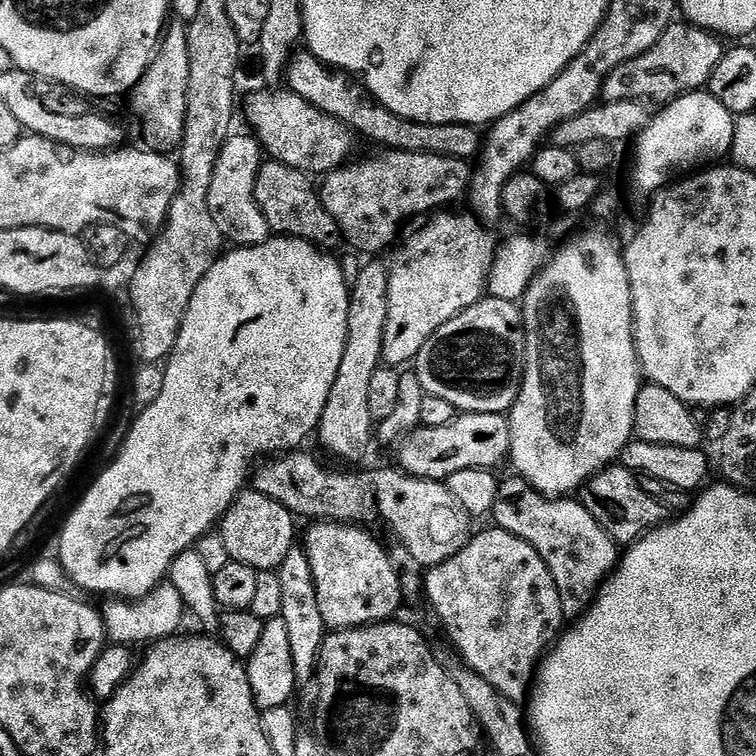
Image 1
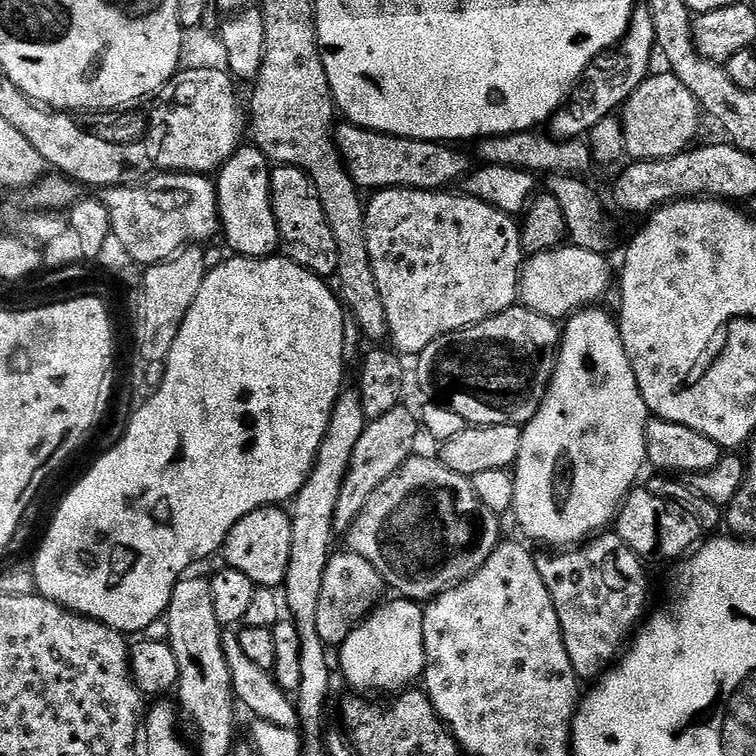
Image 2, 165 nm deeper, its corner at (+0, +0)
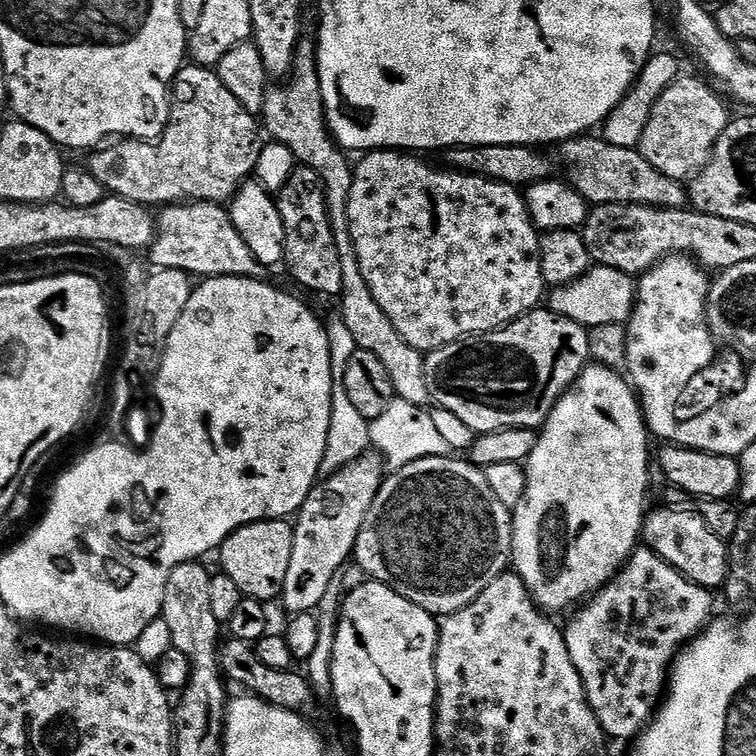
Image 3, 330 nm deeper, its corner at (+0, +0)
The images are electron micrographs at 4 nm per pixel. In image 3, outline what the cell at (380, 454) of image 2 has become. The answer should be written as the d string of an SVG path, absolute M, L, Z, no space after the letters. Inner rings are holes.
M365 454L342 466L333 476L323 477L310 490L294 520L290 570L286 570L286 582L278 597L288 614L315 613L319 609L326 590L337 583L340 567L353 559L362 522L366 522L366 514L370 514L370 506L385 479L384 461L375 454Z

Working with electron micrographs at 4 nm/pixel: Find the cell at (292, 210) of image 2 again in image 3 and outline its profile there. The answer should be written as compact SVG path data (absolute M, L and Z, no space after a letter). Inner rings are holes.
M300 166L290 174L286 186L276 196L276 205L282 214L282 226L286 230L284 239L284 264L288 272L304 288L317 292L320 296L339 297L342 290L342 262L338 258L338 246L328 217L328 203L324 201L324 186L314 170Z

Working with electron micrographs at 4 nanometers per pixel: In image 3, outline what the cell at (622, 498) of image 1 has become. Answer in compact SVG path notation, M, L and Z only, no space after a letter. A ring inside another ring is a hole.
M659 506L647 513L642 529L642 544L662 558L687 580L709 590L723 589L728 578L728 544L710 534L710 526L695 512Z

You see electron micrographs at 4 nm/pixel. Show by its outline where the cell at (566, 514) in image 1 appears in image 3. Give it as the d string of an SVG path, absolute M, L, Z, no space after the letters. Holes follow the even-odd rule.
M640 546L637 547L636 551L632 553L632 556L625 562L623 568L617 572L611 584L601 588L599 592L592 593L589 599L583 601L567 617L567 619L569 618L568 625L565 623L562 628L566 650L570 650L570 662L574 662L578 674L582 678L582 686L586 690L586 698L590 702L590 706L594 710L598 722L602 726L605 737L612 739L613 736L616 740L629 740L629 742L632 742L644 731L646 725L655 716L657 708L662 703L662 693L665 691L673 660L684 651L684 648L691 640L696 639L708 627L710 621L713 619L712 596L713 593L709 589L690 582L682 573L674 570L674 566L670 566L662 558L658 558L658 554L654 554L648 548Z

